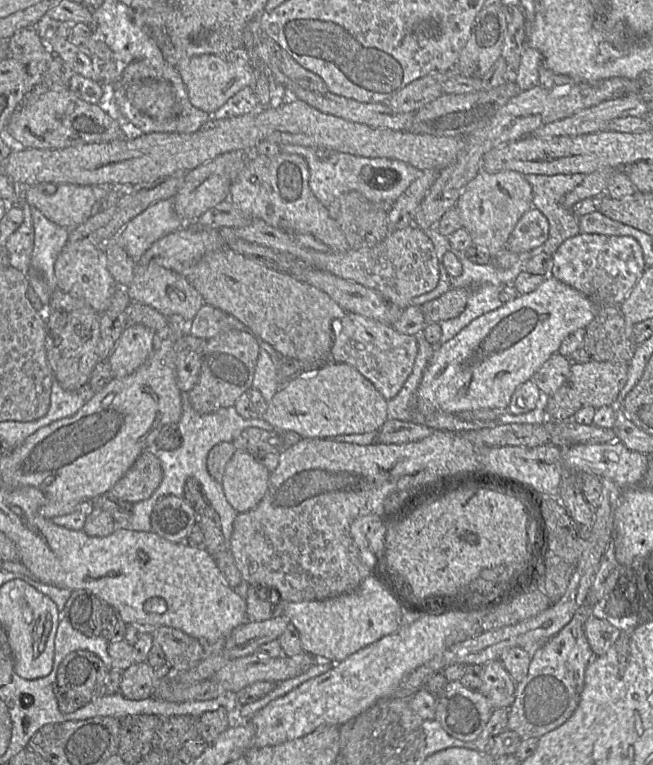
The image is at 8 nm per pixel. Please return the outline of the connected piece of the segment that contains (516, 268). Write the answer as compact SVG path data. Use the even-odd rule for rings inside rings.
M539 247L537 249L530 251L529 253L522 255L521 260L519 260L518 262L516 262L514 265L512 265L510 268L507 269L498 268L492 264L478 265L471 262L461 252L459 251L453 251L453 252L456 253L458 259L460 260L463 267L463 271L459 277L453 279L452 287L470 289L471 296L466 304L465 309L462 311L461 314L459 314L455 318L439 322L442 328L442 336L440 338L440 343L447 342L451 338L453 338L464 327L466 327L469 323L471 323L474 319L478 318L479 316L501 307L503 303L499 299L500 291L508 285L514 285L514 281L518 277L518 275L521 272L525 271L528 261L535 255L541 253L542 247Z

